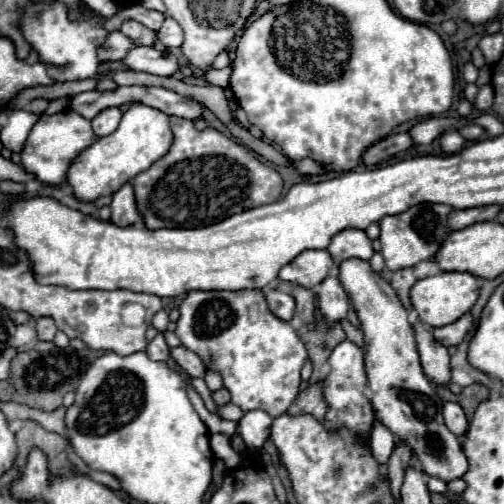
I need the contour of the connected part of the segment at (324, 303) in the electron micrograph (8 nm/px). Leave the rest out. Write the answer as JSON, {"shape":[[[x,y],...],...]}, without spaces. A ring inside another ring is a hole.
{"shape":[[[328,276],[320,284],[320,294],[318,294],[318,308],[324,314],[326,320],[330,322],[340,322],[346,318],[350,310],[350,300],[340,284],[338,278]]]}

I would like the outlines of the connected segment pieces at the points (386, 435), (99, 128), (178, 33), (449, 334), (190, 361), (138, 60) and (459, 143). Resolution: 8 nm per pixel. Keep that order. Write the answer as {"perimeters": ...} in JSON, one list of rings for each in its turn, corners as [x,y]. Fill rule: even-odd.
{"perimeters":[[[[374,418],[372,432],[370,432],[370,446],[372,446],[372,454],[376,456],[376,460],[380,464],[386,464],[388,462],[394,444],[396,444],[394,434],[378,418]]],[[[104,108],[102,112],[98,112],[94,118],[92,118],[92,128],[94,128],[94,134],[96,136],[108,136],[112,134],[118,124],[120,124],[120,118],[122,118],[122,112],[120,108]]],[[[166,18],[166,22],[162,24],[158,38],[164,42],[166,48],[180,48],[184,42],[184,32],[180,28],[180,24],[172,18]]],[[[468,312],[468,314],[464,314],[460,320],[448,324],[448,326],[434,328],[434,336],[436,336],[444,346],[458,346],[458,344],[466,338],[466,334],[470,332],[472,324],[474,324],[474,318],[472,318],[472,314]]],[[[178,346],[178,348],[172,348],[172,358],[190,374],[190,376],[204,376],[206,374],[206,366],[204,362],[190,350],[186,350],[184,346]]],[[[138,46],[128,52],[124,58],[124,66],[130,70],[140,70],[140,72],[150,72],[156,76],[168,76],[180,70],[178,58],[170,52],[158,52],[152,46]]],[[[448,130],[440,136],[440,146],[446,154],[456,154],[458,150],[464,148],[464,138],[460,136],[458,130]]]]}

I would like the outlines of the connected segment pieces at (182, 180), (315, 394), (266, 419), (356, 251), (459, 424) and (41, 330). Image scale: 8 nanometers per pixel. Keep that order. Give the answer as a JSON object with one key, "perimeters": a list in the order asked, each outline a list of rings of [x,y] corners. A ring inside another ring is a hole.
{"perimeters":[[[[170,116],[170,126],[174,134],[174,142],[166,156],[162,156],[158,162],[154,162],[148,170],[134,176],[130,182],[136,192],[136,206],[138,212],[146,224],[148,230],[158,228],[202,228],[214,222],[220,222],[232,214],[238,214],[242,210],[250,210],[256,206],[264,206],[270,202],[276,202],[282,194],[282,178],[280,174],[258,162],[256,156],[252,156],[242,144],[234,142],[232,138],[224,136],[216,128],[206,128],[204,132],[196,130],[194,122]]],[[[316,382],[310,384],[306,390],[302,390],[288,408],[288,414],[314,414],[318,420],[322,420],[328,410],[328,404],[322,394],[322,386],[324,386],[322,382]]],[[[250,410],[238,422],[238,432],[250,450],[256,450],[270,436],[272,418],[264,410]]],[[[346,228],[342,232],[338,232],[330,246],[328,246],[330,256],[334,258],[334,262],[342,262],[346,258],[362,258],[362,260],[370,260],[374,250],[372,250],[372,242],[366,236],[364,230],[358,228]]],[[[444,402],[442,414],[444,414],[446,426],[448,426],[456,436],[462,436],[462,434],[466,432],[466,428],[468,428],[468,418],[466,418],[462,406],[458,406],[456,402]]],[[[38,318],[36,320],[36,332],[38,332],[38,340],[54,340],[58,328],[56,328],[52,318]]]]}

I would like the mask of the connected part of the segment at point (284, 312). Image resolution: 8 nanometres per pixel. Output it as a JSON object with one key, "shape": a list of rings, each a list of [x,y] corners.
{"shape":[[[268,290],[266,292],[266,302],[278,318],[290,320],[294,316],[294,298],[290,294],[286,294],[282,290]]]}

